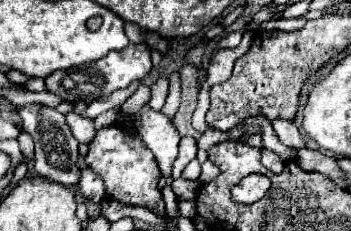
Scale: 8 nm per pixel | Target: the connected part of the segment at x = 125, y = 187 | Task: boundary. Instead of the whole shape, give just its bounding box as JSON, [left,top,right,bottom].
[86,124,164,214]

